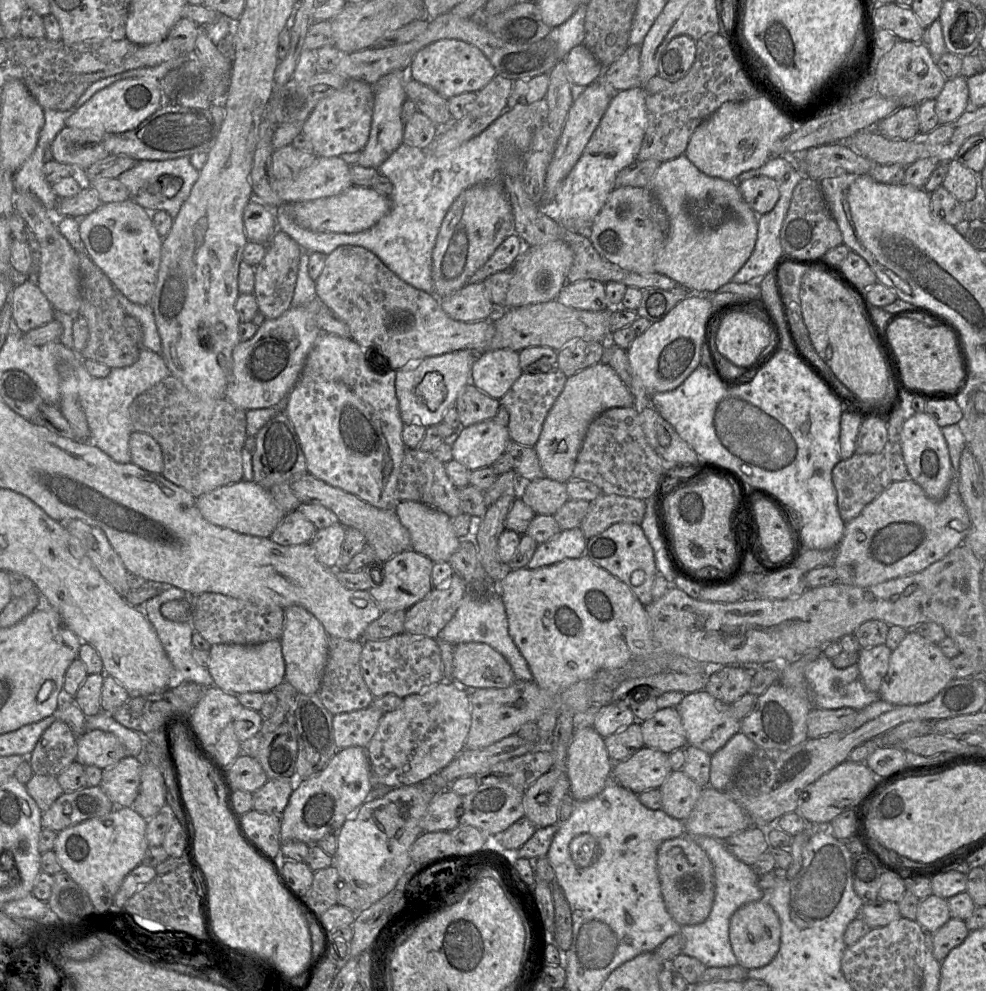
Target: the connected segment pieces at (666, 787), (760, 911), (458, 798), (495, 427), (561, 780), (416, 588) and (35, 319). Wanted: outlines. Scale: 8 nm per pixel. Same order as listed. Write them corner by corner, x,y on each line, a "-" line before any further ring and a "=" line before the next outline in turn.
680,769
672,771
659,789
662,796
662,810
673,818
685,821
692,812
703,787
=
765,893
763,899
742,905
730,918
729,940
732,951
737,959
737,964
746,969
760,968
769,964
779,951
780,938
781,923
777,913
765,899
=
450,789
437,793
421,820
422,832
452,831
460,825
463,796
=
495,420
463,427
452,445
453,459
471,471
492,466
510,440
508,428
=
551,769
538,778
524,793
525,817
537,828
558,824
561,801
570,794
566,771
=
413,549
404,551
384,563
382,583
369,590
382,612
407,610
422,600
432,589
431,574
434,562
=
30,281
13,288
12,319
17,331
26,333
54,319
54,308
37,284

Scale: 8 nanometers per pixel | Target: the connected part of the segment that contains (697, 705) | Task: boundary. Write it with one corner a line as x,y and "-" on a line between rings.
705,690
687,693
675,708
681,717
688,745
697,747
710,755
740,732
741,720
735,717
731,704
718,700

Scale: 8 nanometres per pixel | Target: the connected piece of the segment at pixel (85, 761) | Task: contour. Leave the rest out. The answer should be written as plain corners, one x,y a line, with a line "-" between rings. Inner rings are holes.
102,730
86,731
77,736
76,762
83,766
111,767
127,757
127,751
118,738

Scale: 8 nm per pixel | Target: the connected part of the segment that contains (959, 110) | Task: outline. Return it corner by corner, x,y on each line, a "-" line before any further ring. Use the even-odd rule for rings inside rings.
962,76
947,79
941,93
935,99
935,111
941,125
957,120
970,108
966,79

